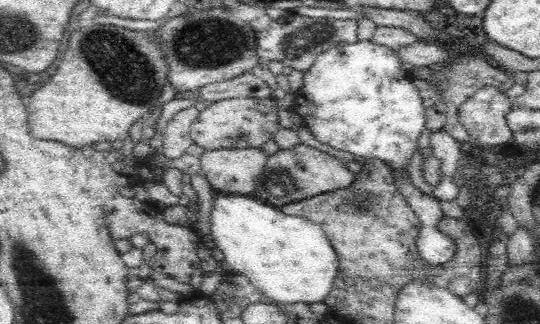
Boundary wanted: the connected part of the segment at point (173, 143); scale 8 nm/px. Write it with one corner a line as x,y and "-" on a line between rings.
190,106
186,107
186,109
180,109
168,121
168,124
164,127
164,133
162,133
162,141
164,142
162,154
164,156
176,159
187,153
186,150
194,144
190,125
198,115
198,109

